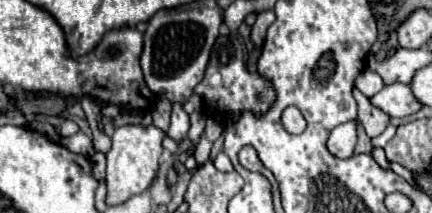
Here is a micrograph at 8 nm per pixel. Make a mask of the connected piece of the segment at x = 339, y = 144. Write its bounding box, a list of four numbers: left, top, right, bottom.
[328,122,356,158]

